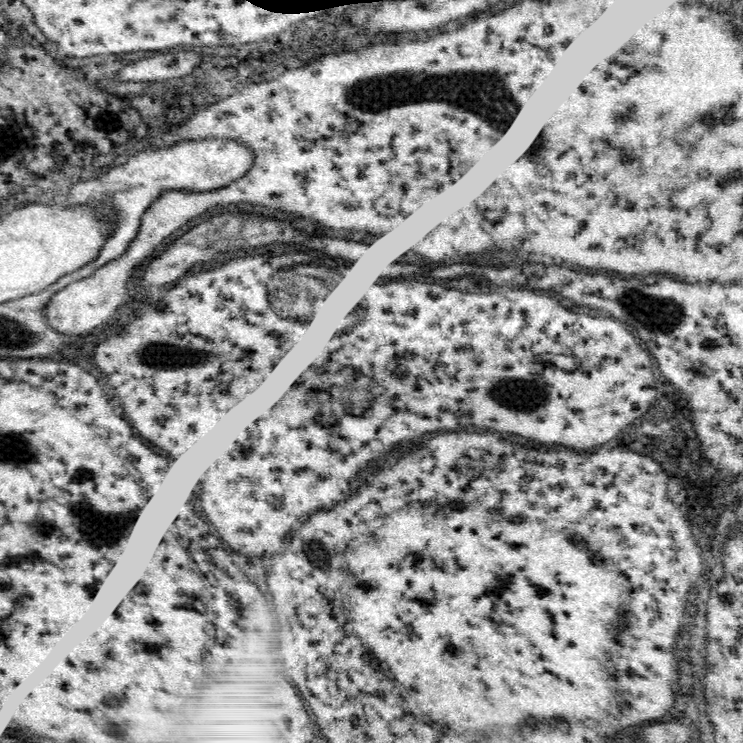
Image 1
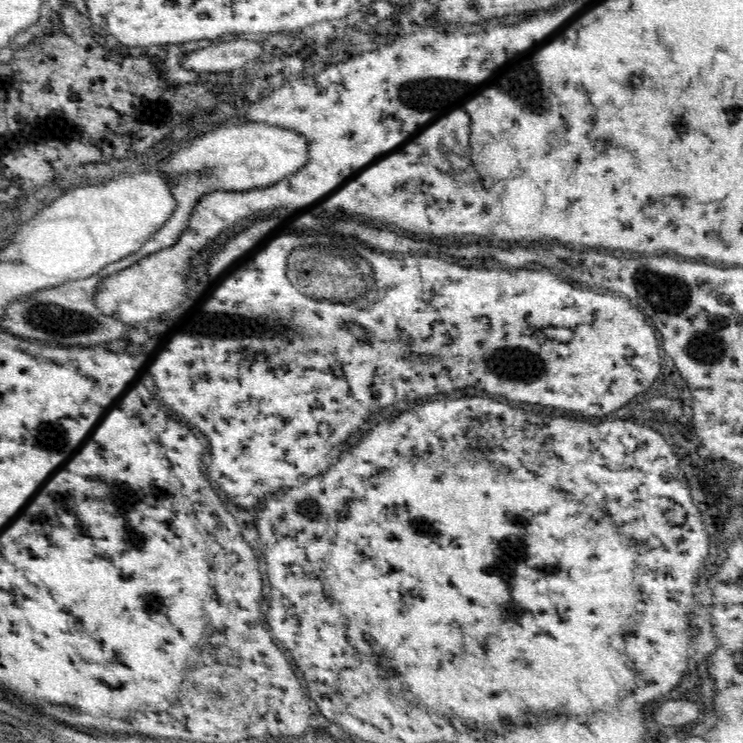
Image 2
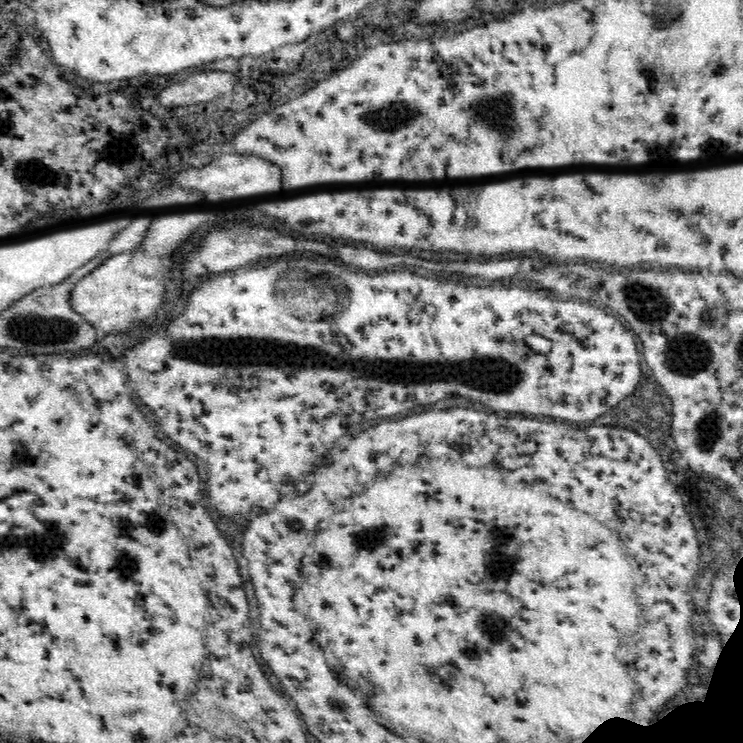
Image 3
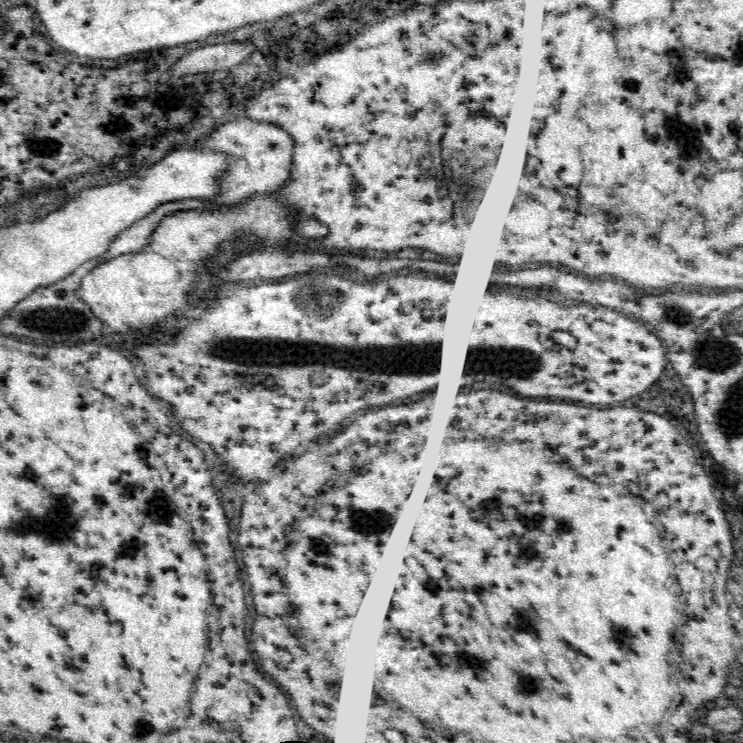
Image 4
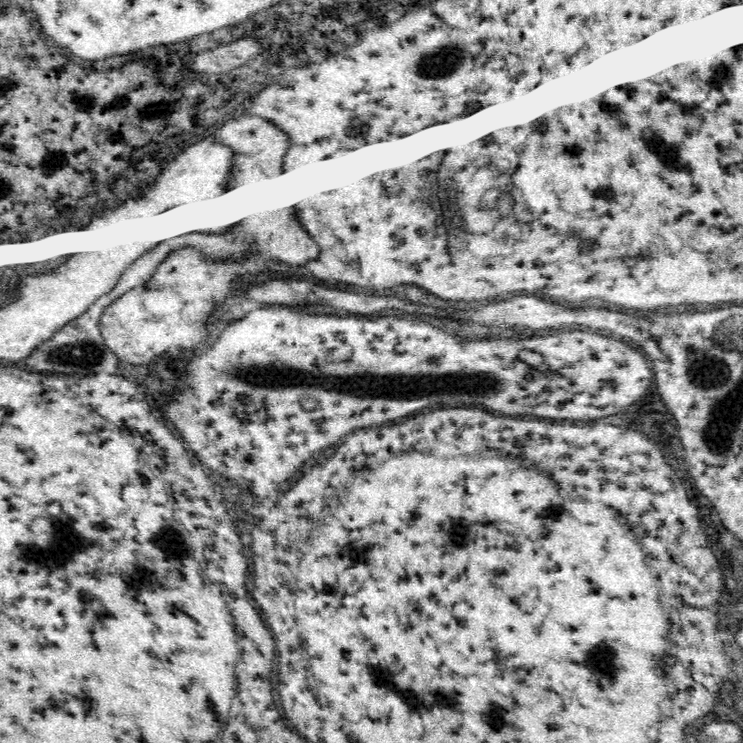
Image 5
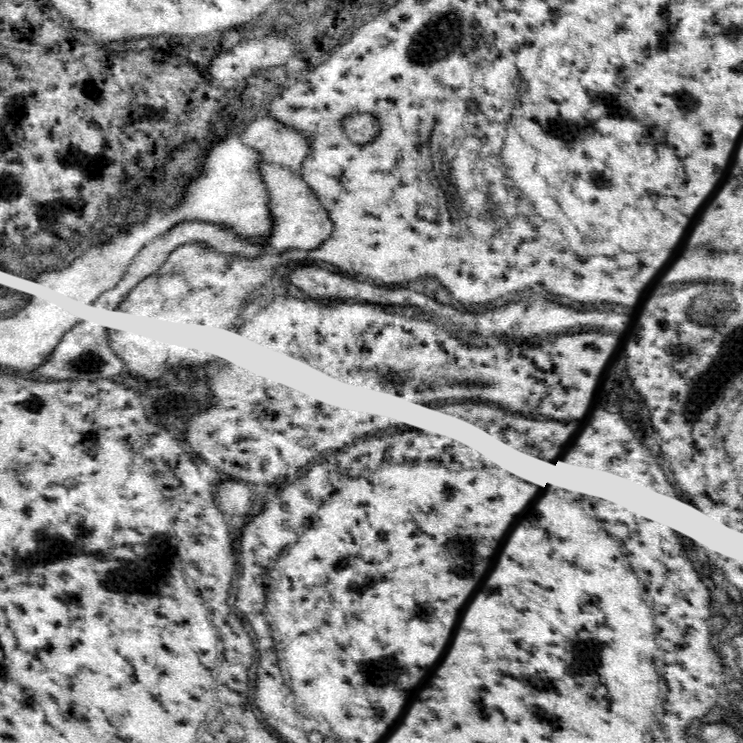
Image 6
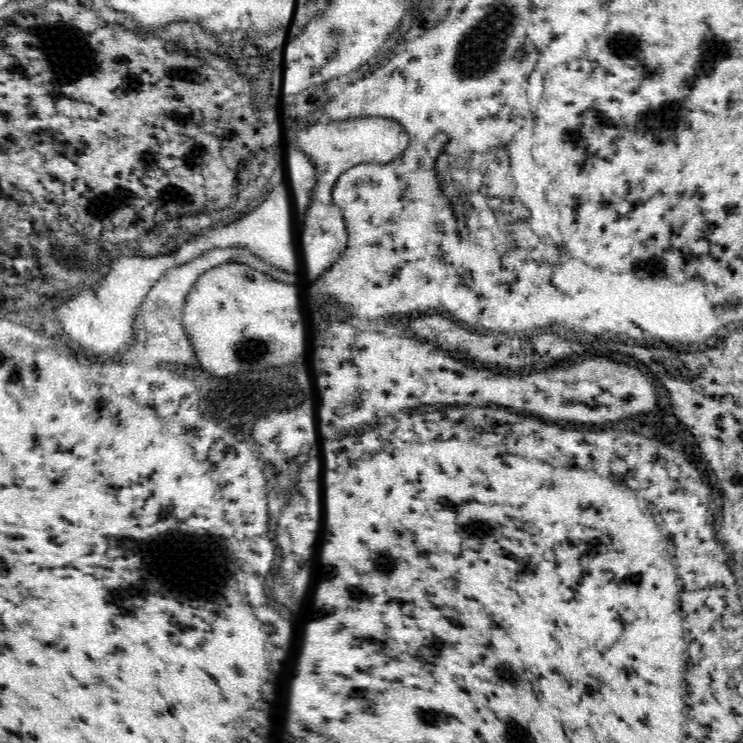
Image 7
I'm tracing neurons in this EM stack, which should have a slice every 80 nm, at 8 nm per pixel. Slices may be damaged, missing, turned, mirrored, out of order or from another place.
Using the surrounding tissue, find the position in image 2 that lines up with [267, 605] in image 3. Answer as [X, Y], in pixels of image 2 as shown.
[277, 583]

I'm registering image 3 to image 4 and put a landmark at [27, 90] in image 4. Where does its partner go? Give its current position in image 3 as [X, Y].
[31, 113]

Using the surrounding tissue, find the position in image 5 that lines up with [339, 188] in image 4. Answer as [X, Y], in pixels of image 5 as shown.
[331, 213]

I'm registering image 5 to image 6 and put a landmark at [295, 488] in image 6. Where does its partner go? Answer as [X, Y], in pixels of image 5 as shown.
[291, 484]

